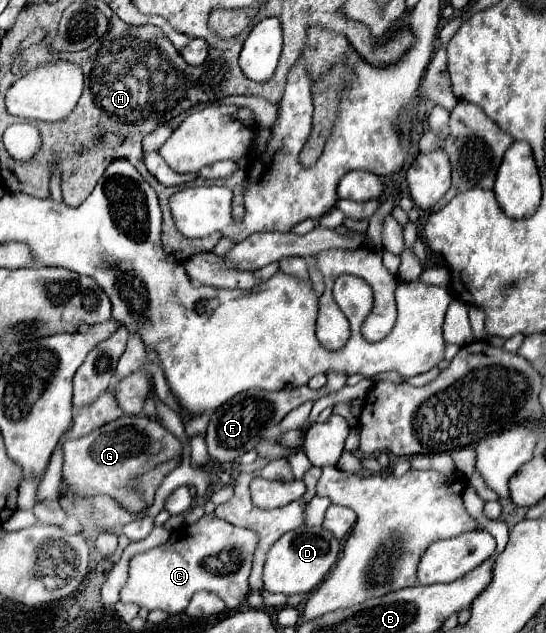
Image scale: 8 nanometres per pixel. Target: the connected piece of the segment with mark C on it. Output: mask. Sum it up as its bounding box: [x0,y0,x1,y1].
[121,515,257,613]

